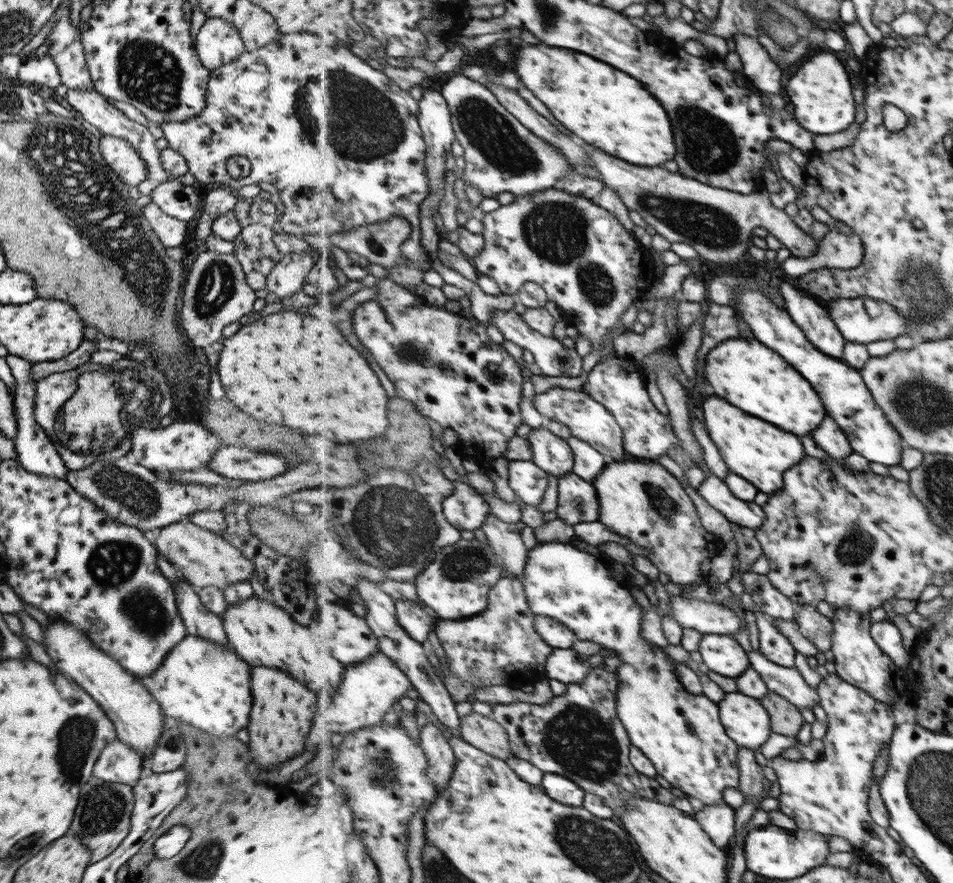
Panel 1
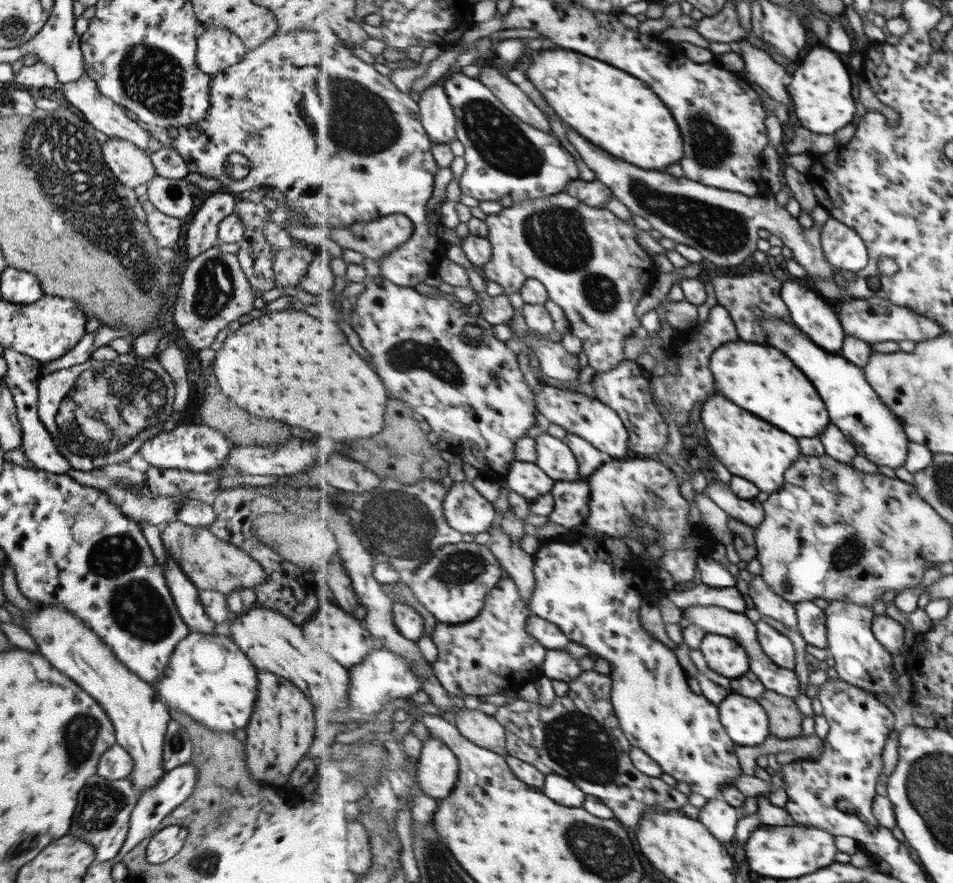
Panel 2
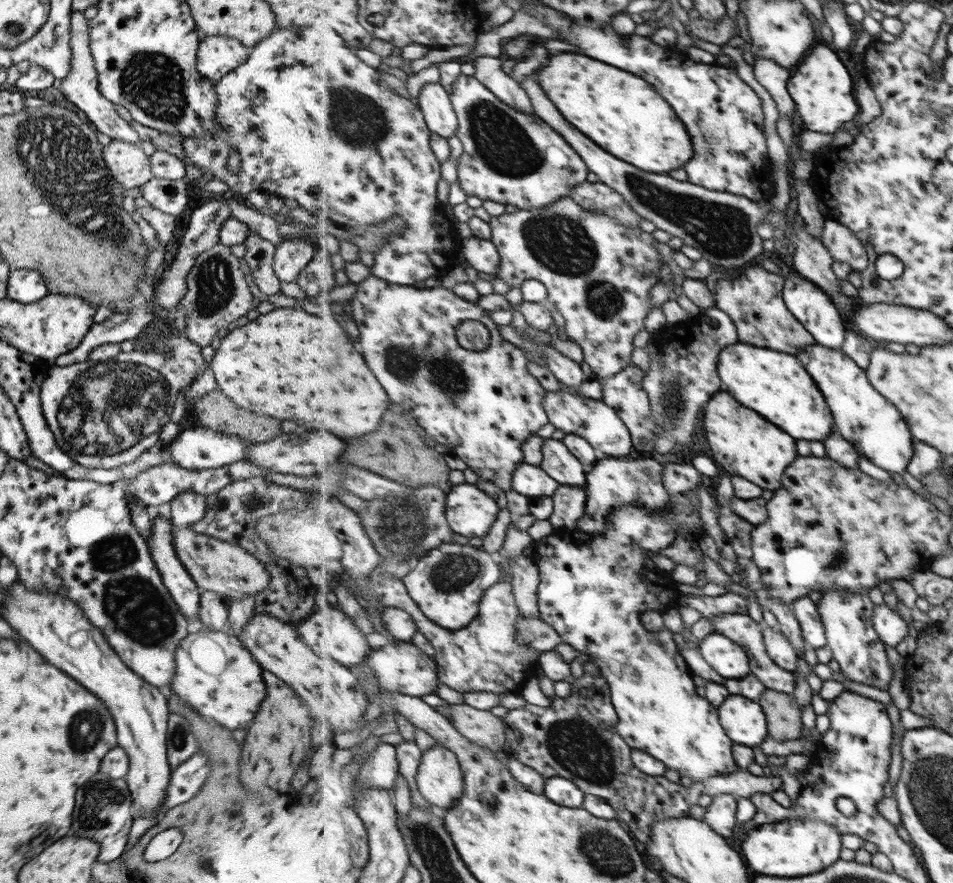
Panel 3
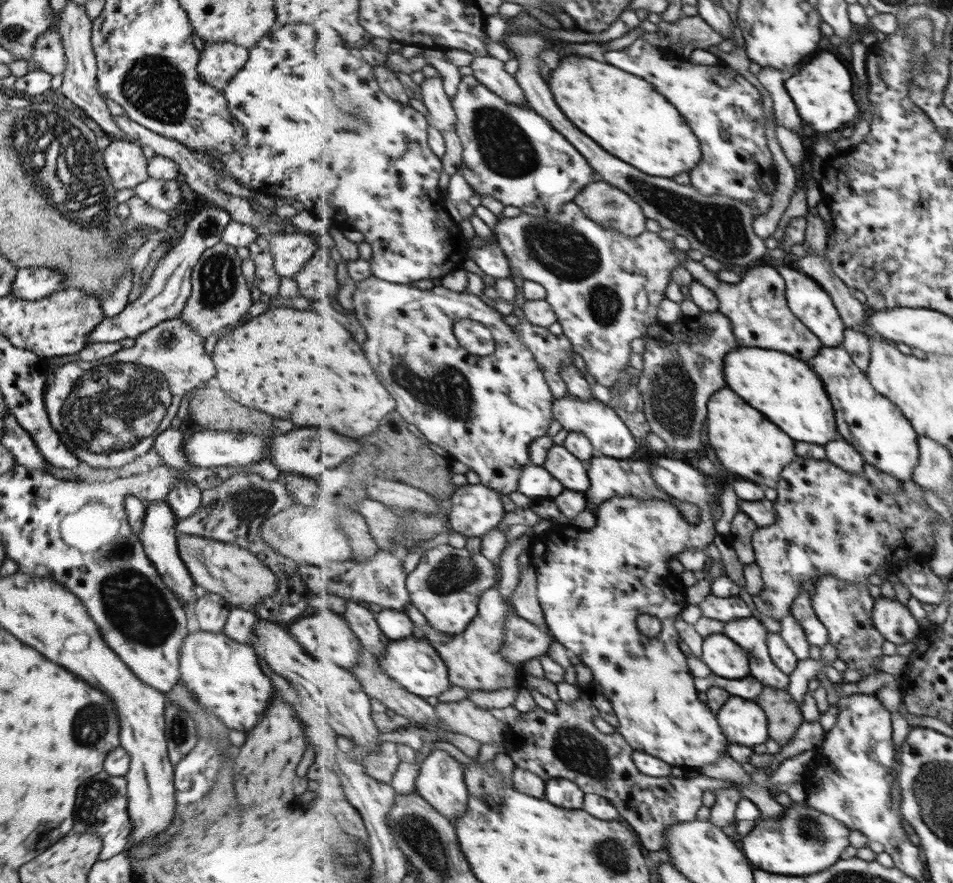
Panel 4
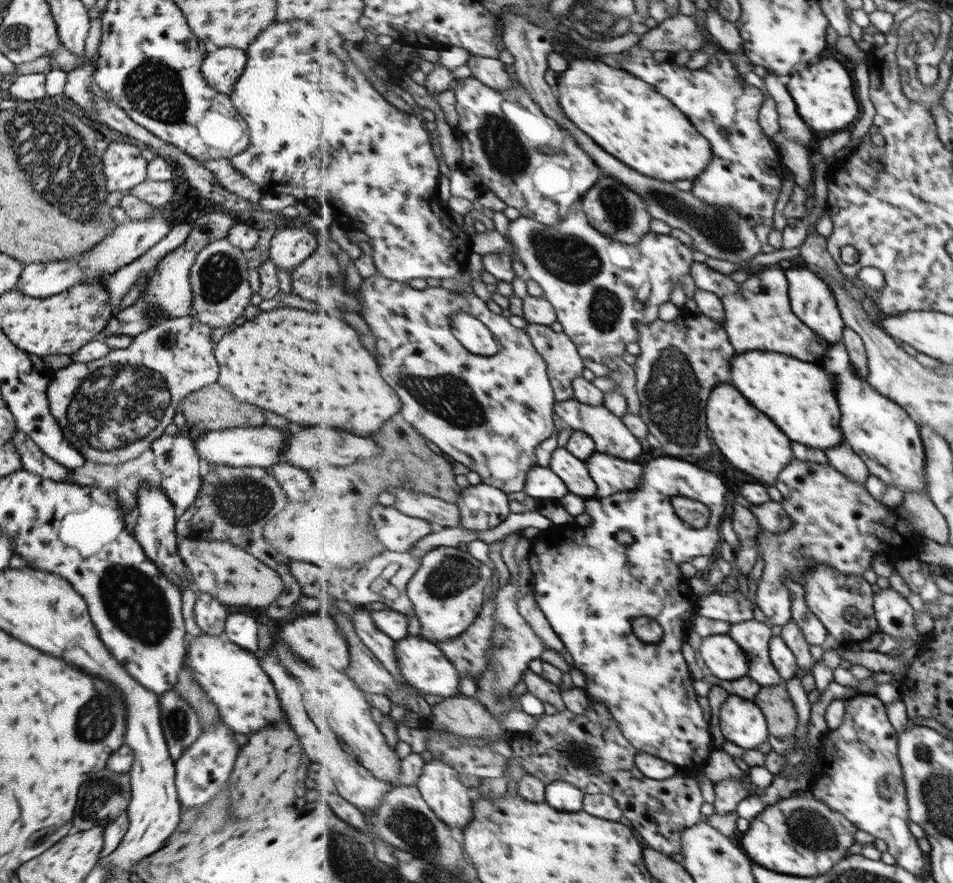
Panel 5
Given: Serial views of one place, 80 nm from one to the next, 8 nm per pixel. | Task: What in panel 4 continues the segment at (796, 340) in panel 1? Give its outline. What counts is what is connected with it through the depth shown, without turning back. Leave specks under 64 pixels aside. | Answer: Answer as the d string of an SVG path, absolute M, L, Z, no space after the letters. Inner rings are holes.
M842 345L836 347L824 346L820 353L811 359L811 366L815 368L815 372L819 372L819 376L825 382L825 388L827 388L827 392L829 392L833 404L835 404L835 410L837 410L839 432L845 436L845 440L862 453L867 464L878 468L881 473L885 472L898 478L902 483L912 482L921 455L918 441L919 434L915 430L914 424L903 414L902 409L874 387L870 377L855 364L851 353L847 352L847 349Z

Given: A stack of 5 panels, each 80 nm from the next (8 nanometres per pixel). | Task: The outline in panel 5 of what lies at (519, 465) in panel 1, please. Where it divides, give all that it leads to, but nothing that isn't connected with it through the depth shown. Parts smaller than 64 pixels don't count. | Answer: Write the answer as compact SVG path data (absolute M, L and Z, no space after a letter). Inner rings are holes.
M535 465L527 473L524 492L534 500L561 500L570 490L552 468Z

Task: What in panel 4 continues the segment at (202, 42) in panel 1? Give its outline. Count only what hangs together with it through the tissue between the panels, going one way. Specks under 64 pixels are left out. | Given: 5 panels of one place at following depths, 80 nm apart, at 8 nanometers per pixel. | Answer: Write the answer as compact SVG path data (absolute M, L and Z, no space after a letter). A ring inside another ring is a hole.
M229 41L205 43L199 54L196 72L204 83L221 90L245 65L248 49Z

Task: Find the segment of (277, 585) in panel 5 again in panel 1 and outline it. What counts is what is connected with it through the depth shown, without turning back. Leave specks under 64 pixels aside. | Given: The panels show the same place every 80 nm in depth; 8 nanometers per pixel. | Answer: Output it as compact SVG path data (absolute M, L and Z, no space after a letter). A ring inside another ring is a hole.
M188 520L162 526L154 534L152 545L171 563L190 585L223 589L234 582L248 581L254 575L254 564L239 549L230 546L214 532L199 528Z

